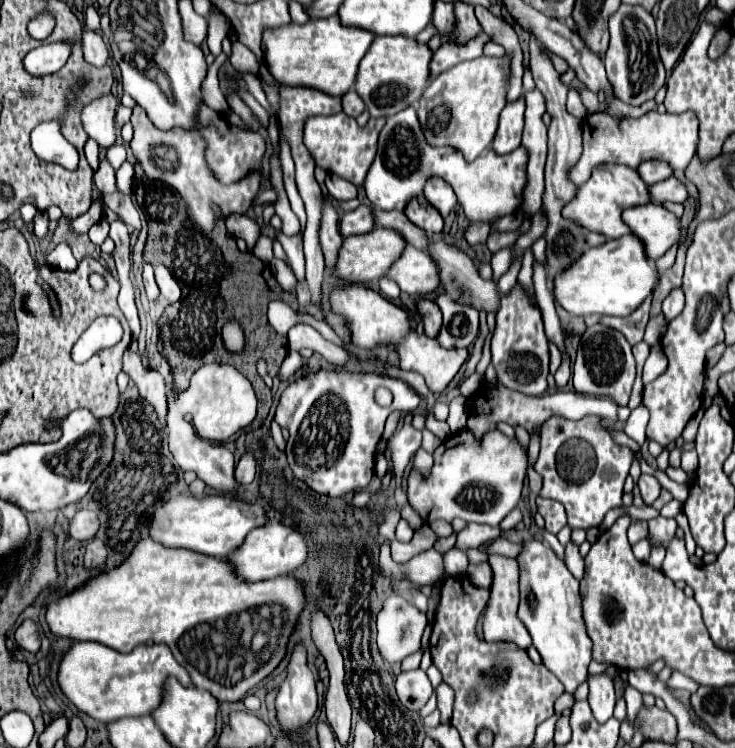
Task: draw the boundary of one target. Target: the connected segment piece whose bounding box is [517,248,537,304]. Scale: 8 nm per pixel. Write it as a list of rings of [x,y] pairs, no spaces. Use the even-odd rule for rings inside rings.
[[[528,248],[523,256],[522,266],[518,274],[517,282],[521,284],[521,286],[523,286],[523,288],[525,288],[525,290],[527,290],[529,294],[531,294],[531,296],[533,296],[533,300],[535,300],[535,304],[536,304],[537,300],[532,281],[533,263],[534,263],[534,258],[532,251],[530,248]]]

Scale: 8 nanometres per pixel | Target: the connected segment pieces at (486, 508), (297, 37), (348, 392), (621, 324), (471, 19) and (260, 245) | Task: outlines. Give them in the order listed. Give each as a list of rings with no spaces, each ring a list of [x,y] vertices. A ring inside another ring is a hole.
[[[469,430],[455,434],[439,446],[433,460],[435,464],[427,476],[411,470],[407,478],[409,504],[421,516],[423,524],[435,520],[451,524],[455,518],[461,518],[467,522],[499,526],[499,522],[519,504],[527,454],[517,440],[507,438],[499,430],[487,432],[481,442],[477,442]]]
[[[329,16],[311,18],[303,26],[291,22],[287,28],[265,30],[263,52],[265,64],[277,82],[309,86],[331,96],[343,96],[343,92],[353,88],[359,60],[367,54],[373,40],[373,32],[367,32],[365,28],[347,28],[341,24],[339,16]]]
[[[317,370],[293,380],[281,394],[275,420],[289,430],[287,462],[295,478],[329,498],[359,492],[375,476],[375,450],[383,436],[385,420],[393,410],[411,412],[419,406],[419,394],[405,382],[377,372]],[[385,386],[393,392],[393,404],[381,408],[373,392]]]
[[[651,298],[645,300],[645,304],[641,304],[639,310],[635,310],[633,314],[629,314],[627,318],[611,318],[611,316],[603,316],[601,322],[619,330],[627,340],[629,344],[637,344],[643,340],[643,332],[645,332],[645,326],[647,326],[647,320],[649,320],[649,308],[651,308]]]
[[[455,2],[455,14],[457,14],[457,30],[455,30],[455,42],[465,42],[475,38],[481,32],[481,26],[473,14],[473,6],[465,2]]]
[[[261,234],[257,244],[253,246],[253,254],[263,262],[271,262],[273,260],[273,240],[269,236]]]

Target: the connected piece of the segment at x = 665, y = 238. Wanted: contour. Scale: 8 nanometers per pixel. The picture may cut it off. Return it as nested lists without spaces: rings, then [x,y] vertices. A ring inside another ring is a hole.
[[[661,204],[627,208],[623,212],[623,220],[631,228],[631,232],[643,240],[647,256],[653,262],[683,238],[681,218],[665,210]]]

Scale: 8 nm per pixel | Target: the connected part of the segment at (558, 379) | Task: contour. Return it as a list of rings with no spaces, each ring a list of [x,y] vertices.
[[[562,354],[562,357],[563,360],[561,366],[554,375],[556,386],[558,388],[564,387],[571,377],[570,358],[566,354]]]

